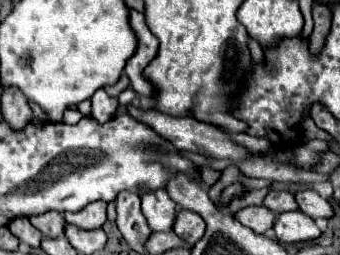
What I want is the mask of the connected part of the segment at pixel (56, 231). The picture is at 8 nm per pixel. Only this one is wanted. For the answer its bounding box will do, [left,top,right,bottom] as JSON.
[29,211,65,237]

